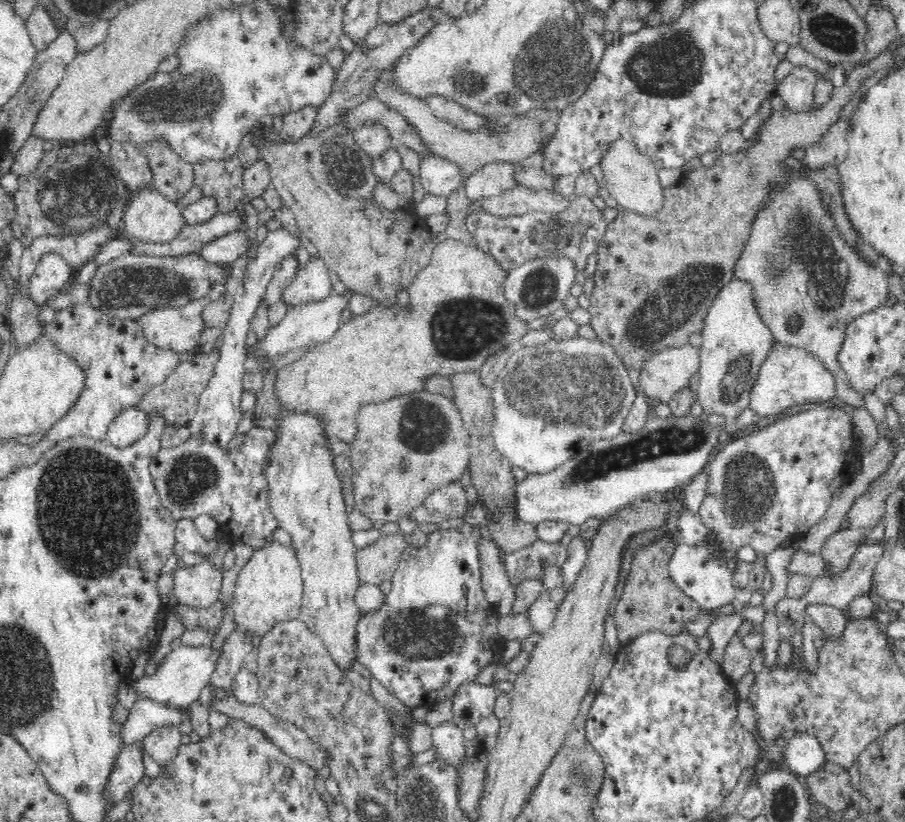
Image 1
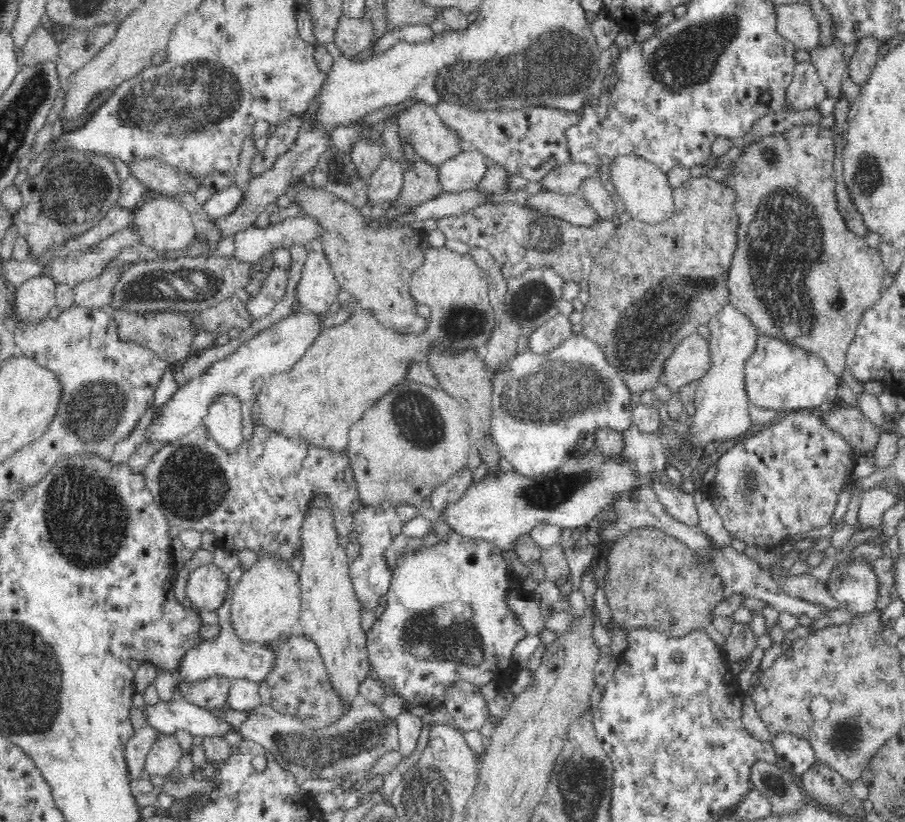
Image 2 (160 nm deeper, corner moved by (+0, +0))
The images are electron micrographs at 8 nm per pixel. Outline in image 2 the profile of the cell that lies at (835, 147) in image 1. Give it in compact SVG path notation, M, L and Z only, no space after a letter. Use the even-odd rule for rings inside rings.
M801 124L792 126L790 130L782 134L770 134L762 138L760 142L754 142L752 146L746 146L742 149L742 154L733 161L732 172L726 178L724 183L730 183L736 195L736 211L739 214L740 227L738 230L738 249L736 250L730 272L728 271L727 284L729 289L729 303L736 305L748 316L748 319L759 328L762 335L774 337L790 343L791 345L803 348L806 352L815 353L838 380L842 380L844 366L846 365L846 354L851 340L854 338L855 330L863 314L870 308L874 307L884 294L882 286L884 285L884 276L886 270L883 264L881 254L876 249L870 248L866 239L860 238L854 232L847 229L844 217L840 215L840 209L836 202L836 180L833 177L833 159L836 152L836 144L832 137L832 131L823 128L819 124Z

